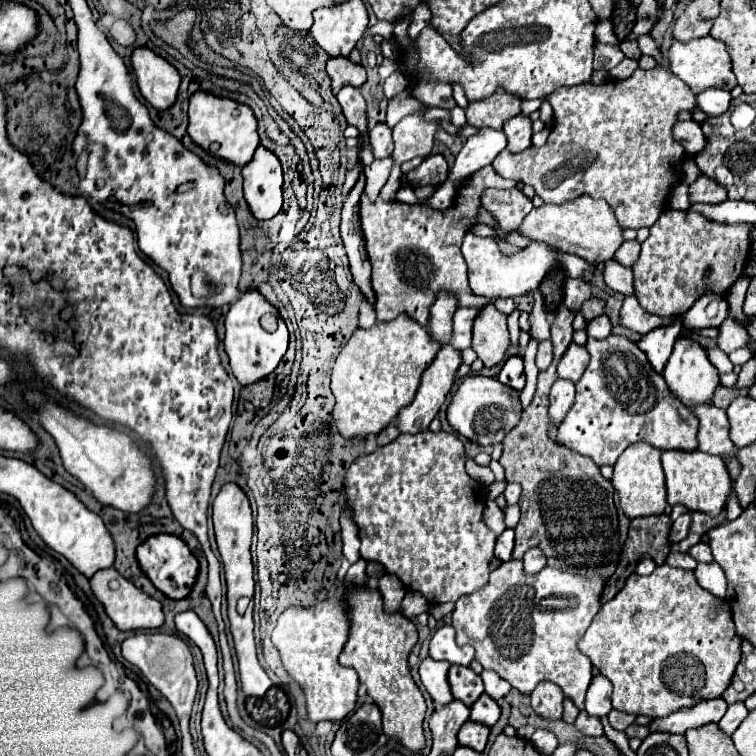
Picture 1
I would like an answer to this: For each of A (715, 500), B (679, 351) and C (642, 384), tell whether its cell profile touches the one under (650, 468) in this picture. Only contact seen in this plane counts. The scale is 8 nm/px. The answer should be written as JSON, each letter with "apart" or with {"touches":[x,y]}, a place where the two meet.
{"A":{"touches":[664,477]},"B":"apart","C":{"touches":[634,443]}}

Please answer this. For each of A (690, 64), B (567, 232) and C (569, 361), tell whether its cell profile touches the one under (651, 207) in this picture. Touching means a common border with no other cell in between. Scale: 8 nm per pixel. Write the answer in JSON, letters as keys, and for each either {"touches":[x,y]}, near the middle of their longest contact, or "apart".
{"A":{"touches":[683,81]},"B":{"touches":[594,198]},"C":"apart"}

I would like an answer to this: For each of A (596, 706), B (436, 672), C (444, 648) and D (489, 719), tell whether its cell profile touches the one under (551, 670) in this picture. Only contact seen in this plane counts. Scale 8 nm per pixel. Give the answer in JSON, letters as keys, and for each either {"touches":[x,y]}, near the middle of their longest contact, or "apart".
{"A":{"touches":[586,692]},"B":"apart","C":{"touches":[462,645]},"D":"apart"}

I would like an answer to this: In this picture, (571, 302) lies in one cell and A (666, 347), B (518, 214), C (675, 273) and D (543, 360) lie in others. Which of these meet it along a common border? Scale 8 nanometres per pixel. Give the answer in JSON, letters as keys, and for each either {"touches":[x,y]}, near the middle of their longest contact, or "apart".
{"A":"apart","B":"apart","C":"apart","D":"apart"}

